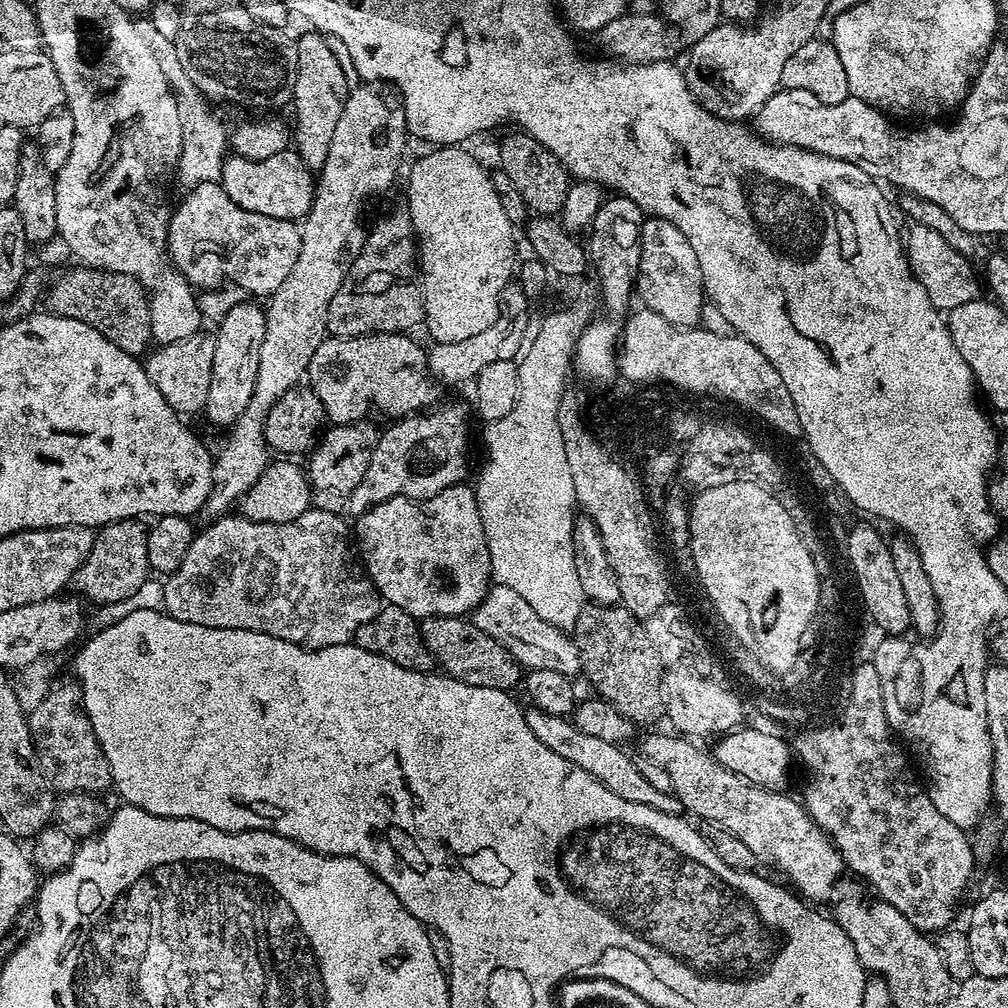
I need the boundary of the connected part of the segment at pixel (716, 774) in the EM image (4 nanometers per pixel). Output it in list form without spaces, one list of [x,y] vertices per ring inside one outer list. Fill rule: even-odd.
[[[679,734],[669,735],[646,737],[643,755],[658,766],[662,766],[662,770],[666,772],[667,787],[673,796],[680,800],[683,811],[688,814],[693,812],[694,815],[701,816],[699,818],[701,821],[719,825],[741,839],[757,861],[765,860],[766,863],[773,864],[805,901],[816,902],[812,900],[826,899],[840,876],[840,868],[845,867],[845,862],[831,838],[819,828],[804,809],[803,803],[797,797],[795,800],[794,797],[788,796],[787,791],[772,791],[751,784],[738,774],[732,773],[726,766],[720,765],[712,754],[707,751],[704,753],[699,748],[701,746],[699,743]]]

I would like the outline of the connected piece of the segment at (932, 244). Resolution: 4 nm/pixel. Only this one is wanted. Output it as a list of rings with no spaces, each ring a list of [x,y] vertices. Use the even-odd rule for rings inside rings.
[[[913,223],[906,236],[906,255],[912,276],[926,292],[932,305],[938,310],[950,310],[962,302],[970,302],[981,295],[982,280],[972,269],[973,261],[952,249],[939,232]]]

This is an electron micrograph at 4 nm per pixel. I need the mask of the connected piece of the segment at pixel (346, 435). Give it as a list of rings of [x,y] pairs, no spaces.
[[[338,424],[319,437],[318,443],[307,457],[308,483],[312,486],[315,507],[324,512],[343,513],[348,507],[348,496],[354,494],[358,482],[366,474],[372,447],[378,439],[378,428],[372,424]]]

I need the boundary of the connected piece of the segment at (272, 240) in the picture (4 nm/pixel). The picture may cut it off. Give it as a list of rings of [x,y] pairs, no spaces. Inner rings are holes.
[[[219,182],[193,183],[188,190],[181,198],[180,205],[168,216],[166,256],[168,260],[172,259],[171,267],[196,290],[216,288],[225,276],[244,292],[253,292],[261,298],[271,296],[278,286],[282,286],[282,282],[286,282],[290,270],[294,270],[294,262],[298,262],[300,228],[291,220],[242,210],[242,206],[238,206],[238,202],[226,194],[224,185]]]

